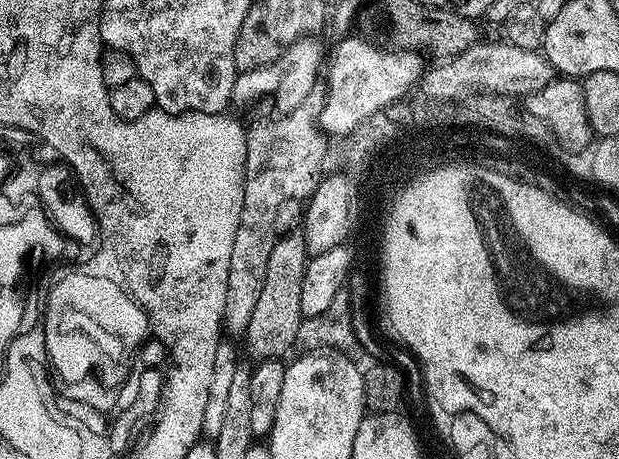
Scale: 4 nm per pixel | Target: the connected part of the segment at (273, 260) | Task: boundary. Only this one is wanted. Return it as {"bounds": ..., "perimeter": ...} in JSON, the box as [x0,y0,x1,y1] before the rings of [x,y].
{"bounds":[243,235,306,361],"perimeter":[[[282,235],[273,243],[271,258],[267,258],[267,278],[263,278],[263,291],[255,301],[255,310],[251,313],[251,322],[247,322],[243,337],[245,348],[254,356],[254,361],[284,357],[284,352],[297,344],[299,326],[303,319],[299,297],[303,287],[306,259],[304,235]]]}

